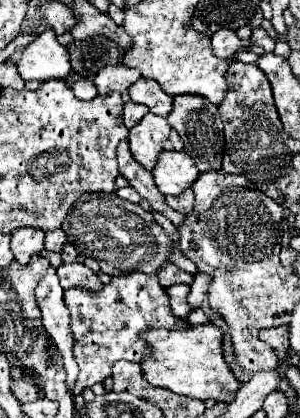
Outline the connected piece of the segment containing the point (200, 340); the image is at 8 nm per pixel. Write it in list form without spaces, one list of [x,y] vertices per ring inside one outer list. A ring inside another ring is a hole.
[[[212,323],[190,327],[184,331],[176,329],[150,329],[150,333],[142,333],[150,349],[154,351],[152,359],[142,361],[144,377],[154,387],[166,387],[172,393],[198,399],[198,401],[232,401],[232,395],[242,387],[242,383],[236,379],[234,371],[224,359],[222,353],[222,341],[224,331]],[[220,387],[228,387],[230,395],[224,395]]]

